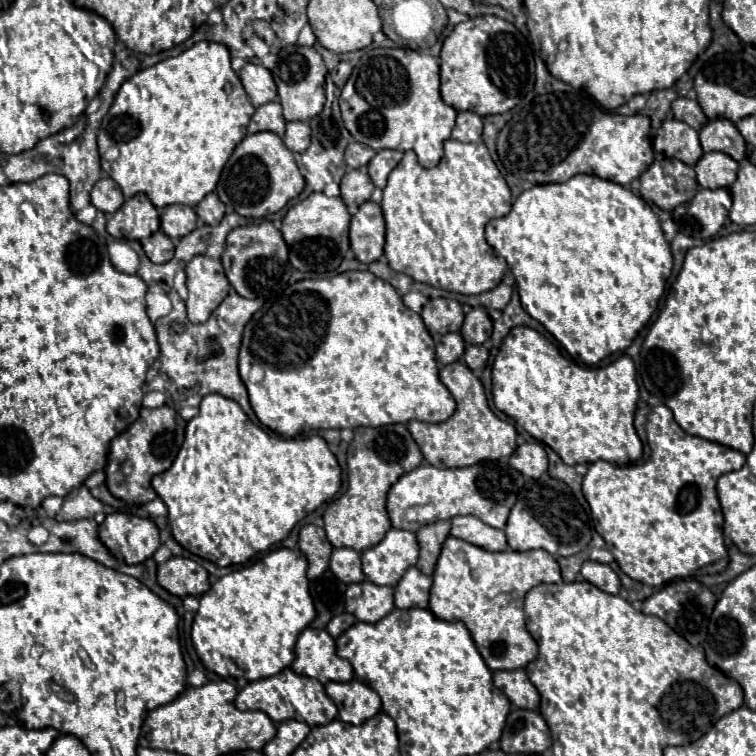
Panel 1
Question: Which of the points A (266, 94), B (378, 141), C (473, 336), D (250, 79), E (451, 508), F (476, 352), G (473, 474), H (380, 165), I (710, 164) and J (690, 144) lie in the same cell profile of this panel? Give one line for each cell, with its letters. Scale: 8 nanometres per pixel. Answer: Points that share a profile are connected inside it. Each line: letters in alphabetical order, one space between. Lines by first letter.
A D
B
C
E G
F
H
I
J

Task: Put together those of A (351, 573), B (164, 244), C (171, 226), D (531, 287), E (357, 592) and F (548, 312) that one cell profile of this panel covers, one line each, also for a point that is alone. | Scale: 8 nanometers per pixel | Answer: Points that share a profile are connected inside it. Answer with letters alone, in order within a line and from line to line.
A
B
C
D F
E

